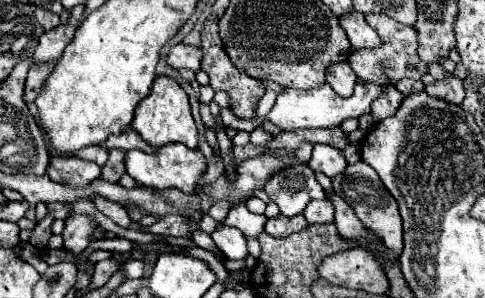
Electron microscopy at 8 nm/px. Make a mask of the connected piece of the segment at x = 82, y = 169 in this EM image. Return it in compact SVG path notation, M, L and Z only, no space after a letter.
M52 157L46 175L56 183L72 183L72 187L86 187L86 183L92 183L100 177L100 167L92 161L84 159L60 159Z

